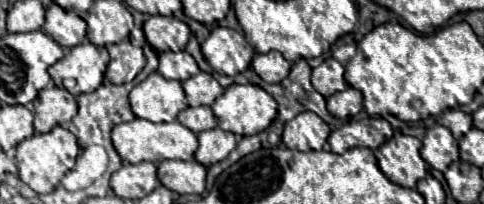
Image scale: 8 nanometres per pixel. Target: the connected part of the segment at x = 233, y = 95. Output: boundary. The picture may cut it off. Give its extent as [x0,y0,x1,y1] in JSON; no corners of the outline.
[212,84,276,136]

